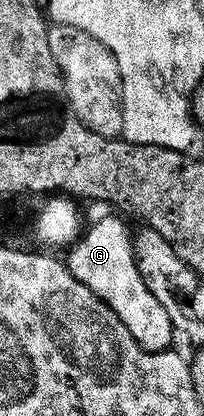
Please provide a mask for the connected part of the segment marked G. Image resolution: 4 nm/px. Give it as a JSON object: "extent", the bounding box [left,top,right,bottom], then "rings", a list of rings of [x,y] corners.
{"extent":[66,215,171,353],"rings":[[[113,215],[87,226],[72,242],[67,253],[66,267],[70,275],[86,283],[86,287],[90,287],[90,291],[94,291],[98,299],[112,308],[114,315],[118,315],[118,319],[126,323],[126,331],[134,335],[143,349],[151,353],[162,353],[171,346],[170,318],[142,281],[138,267],[135,266],[133,234],[119,221],[119,216]]]}

